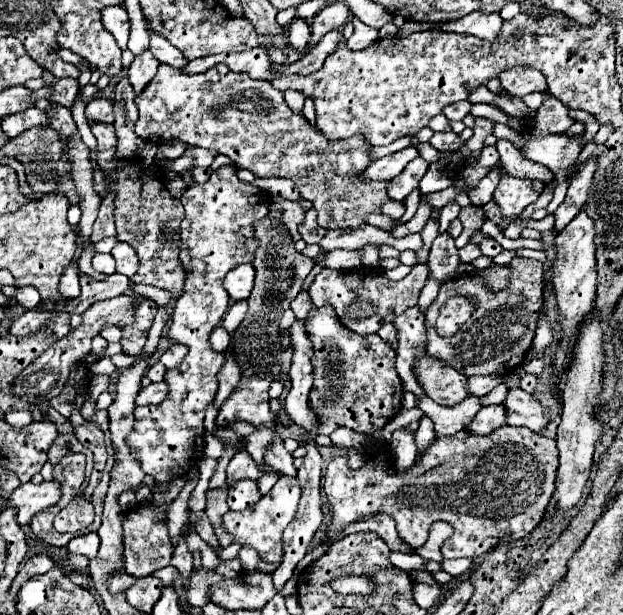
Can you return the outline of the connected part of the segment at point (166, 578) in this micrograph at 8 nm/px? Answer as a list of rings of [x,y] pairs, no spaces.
[[[171,565],[167,566],[166,568],[157,570],[156,572],[154,572],[153,575],[160,578],[163,587],[173,586],[178,594],[178,597],[180,596],[183,582],[180,573],[177,571],[175,567]]]

